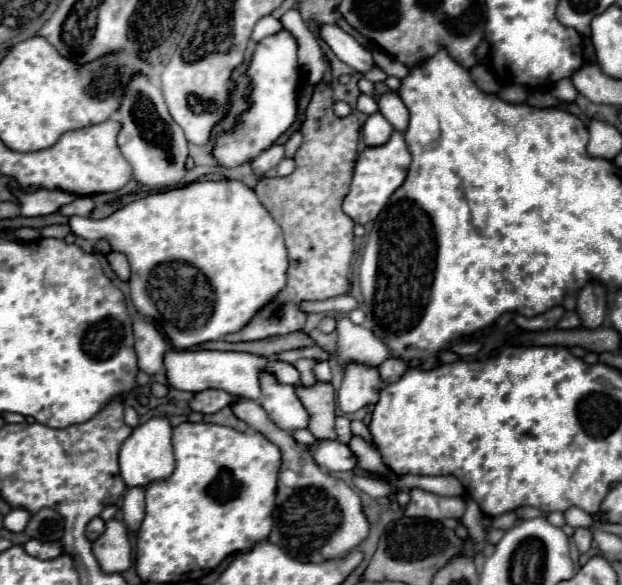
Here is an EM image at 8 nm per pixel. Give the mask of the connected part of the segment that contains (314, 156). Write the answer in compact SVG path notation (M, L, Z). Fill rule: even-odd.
M332 86L314 90L306 110L306 122L302 124L304 142L294 156L296 170L286 178L264 178L254 190L284 232L290 258L288 286L264 306L248 326L230 334L228 342L264 340L296 332L306 322L306 314L298 310L300 300L326 300L346 294L348 268L354 254L354 220L342 212L342 200L350 188L358 156L360 122L356 116L336 118L332 104Z

